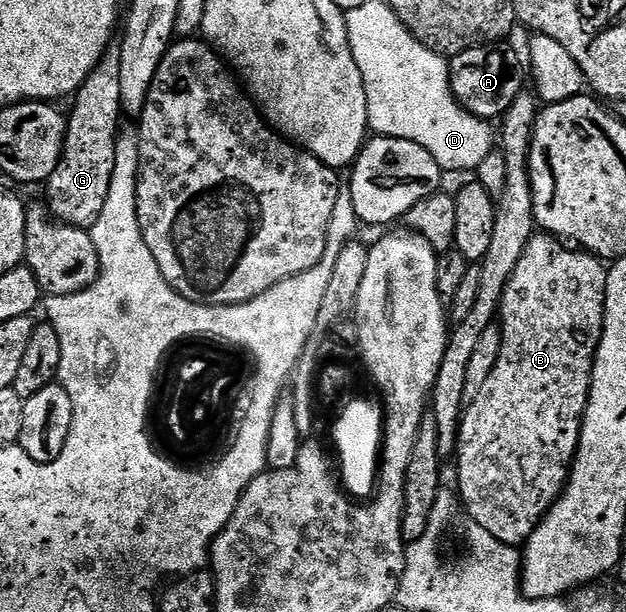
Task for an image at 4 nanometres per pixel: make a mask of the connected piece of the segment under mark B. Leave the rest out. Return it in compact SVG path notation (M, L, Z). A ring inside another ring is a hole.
M541 231L527 243L527 251L523 255L523 259L519 259L519 265L515 267L515 271L501 295L501 306L499 308L501 353L497 357L495 371L491 371L487 383L483 383L483 387L479 387L476 395L464 406L460 419L461 430L457 432L457 452L455 454L460 504L463 506L464 512L465 509L469 512L470 518L468 520L474 525L483 527L483 531L487 531L490 535L495 535L495 539L499 539L499 543L514 547L524 546L549 506L557 500L568 478L573 456L577 454L577 444L581 438L581 424L585 418L585 408L589 402L589 388L593 378L593 356L597 353L597 348L601 342L601 332L605 326L606 283L606 266L592 253L578 251L566 244L564 240Z

